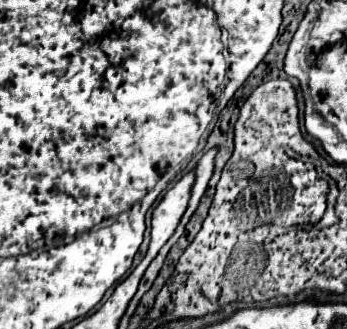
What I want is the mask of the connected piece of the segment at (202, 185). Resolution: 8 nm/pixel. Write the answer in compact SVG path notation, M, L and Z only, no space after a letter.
M212 147L200 161L198 161L198 169L196 169L196 181L194 181L194 187L192 187L192 197L190 197L190 203L188 203L188 209L182 217L182 221L186 221L198 207L206 187L208 187L208 181L212 177L212 171L214 171L214 161L216 161L216 155L218 155L218 147Z

